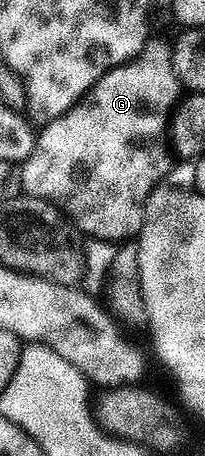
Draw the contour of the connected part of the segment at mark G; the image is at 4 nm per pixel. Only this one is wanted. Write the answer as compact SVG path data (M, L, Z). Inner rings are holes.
M151 38L133 60L108 70L60 118L41 125L34 149L20 164L22 192L50 201L79 233L83 232L83 237L111 242L137 237L146 220L146 200L168 171L165 158L150 149L150 140L161 132L163 135L164 121L179 99L180 85L174 72L171 45Z

